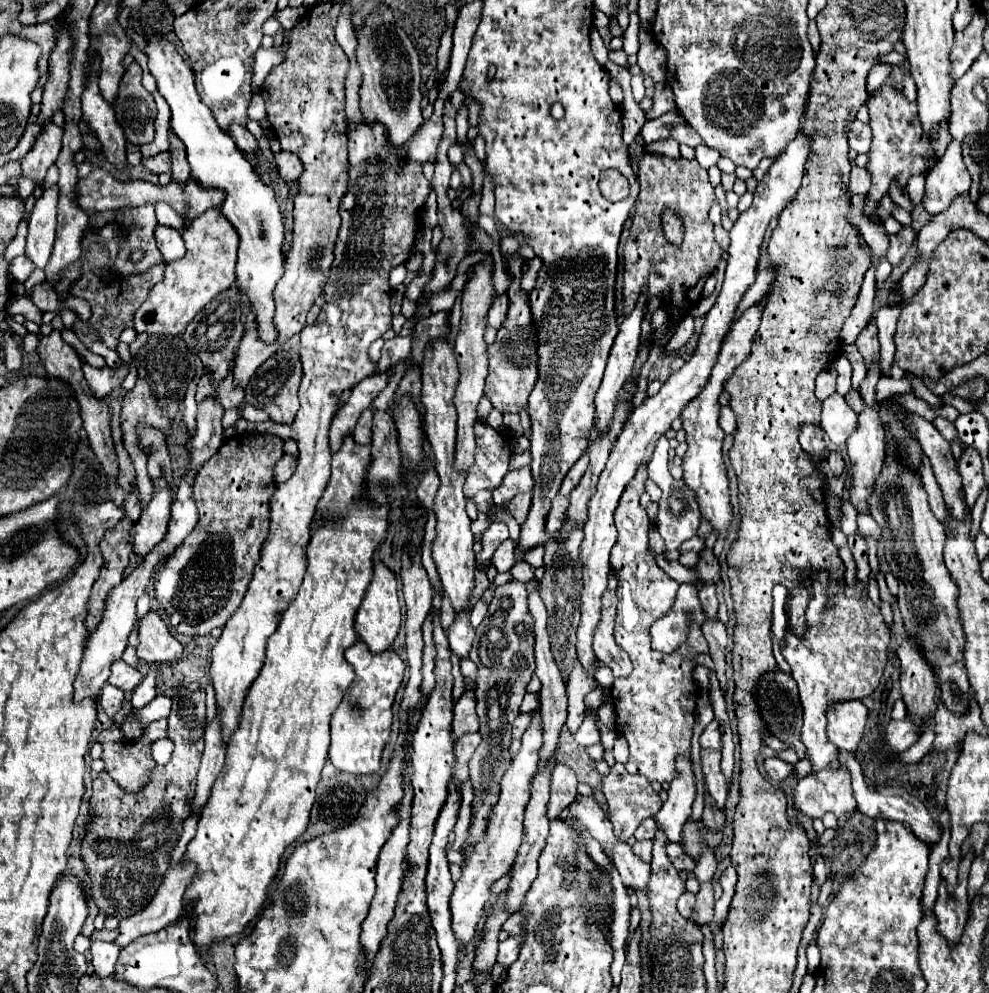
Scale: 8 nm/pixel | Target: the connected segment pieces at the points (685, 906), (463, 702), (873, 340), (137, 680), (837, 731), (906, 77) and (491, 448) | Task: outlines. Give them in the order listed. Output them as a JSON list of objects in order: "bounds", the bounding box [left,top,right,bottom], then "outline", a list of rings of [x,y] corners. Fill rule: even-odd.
[{"bounds":[677,892,695,918],"outline":[[[685,892],[685,894],[679,898],[679,902],[677,902],[677,908],[679,908],[679,912],[681,912],[685,918],[691,916],[693,906],[695,906],[695,896],[693,896],[691,892]]]},{"bounds":[453,690,479,740],"outline":[[[465,690],[459,702],[453,706],[453,736],[455,740],[463,736],[465,732],[477,732],[479,730],[479,718],[477,718],[477,702],[475,702],[475,690]]]},{"bounds":[857,322,879,364],"outline":[[[869,322],[869,326],[859,334],[857,348],[865,360],[865,364],[879,364],[879,340],[877,340],[877,326],[875,322]]]},{"bounds":[109,660,143,692],"outline":[[[125,660],[113,662],[111,676],[109,676],[109,682],[113,686],[121,688],[123,692],[133,692],[141,684],[141,680],[143,680],[143,674],[137,668],[129,666]]]},{"bounds":[827,700,867,752],"outline":[[[861,700],[839,702],[827,714],[827,736],[843,752],[857,752],[865,724],[867,724],[867,706]]]},{"bounds":[901,72,917,102],"outline":[[[907,72],[907,74],[903,74],[903,82],[901,82],[901,92],[903,92],[903,96],[909,100],[909,102],[915,102],[915,94],[917,94],[917,88],[915,88],[915,82]]]},{"bounds":[465,422,511,496],"outline":[[[477,422],[475,426],[477,438],[477,454],[475,464],[469,468],[465,482],[465,496],[475,496],[479,490],[495,490],[503,476],[507,474],[507,464],[511,456],[509,440],[503,432],[493,430],[485,422]]]}]

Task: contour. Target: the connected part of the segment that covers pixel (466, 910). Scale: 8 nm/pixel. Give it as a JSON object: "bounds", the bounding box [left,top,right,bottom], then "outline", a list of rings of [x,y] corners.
{"bounds":[451,708,541,944],"outline":[[[539,708],[533,710],[535,718],[531,722],[531,726],[527,728],[527,732],[521,738],[521,750],[519,754],[513,758],[509,770],[505,772],[503,780],[501,780],[501,794],[499,794],[499,802],[491,812],[489,824],[487,824],[487,836],[477,844],[477,848],[467,856],[465,866],[461,868],[461,878],[459,882],[455,882],[455,890],[451,896],[451,916],[453,916],[453,930],[459,942],[467,944],[475,932],[477,932],[477,924],[483,920],[485,916],[485,906],[489,904],[489,888],[495,880],[503,878],[509,872],[511,862],[515,860],[517,848],[523,842],[523,814],[525,814],[525,806],[529,802],[529,782],[535,774],[537,768],[537,760],[539,760],[539,748],[541,748],[541,718],[539,718]]]}

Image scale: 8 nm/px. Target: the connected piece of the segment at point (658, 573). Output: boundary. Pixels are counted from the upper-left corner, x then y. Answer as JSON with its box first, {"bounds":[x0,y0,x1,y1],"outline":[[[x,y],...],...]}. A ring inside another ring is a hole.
{"bounds":[611,466,707,784],"outline":[[[641,466],[641,470],[637,470],[633,480],[625,488],[615,510],[615,526],[619,532],[619,538],[611,550],[611,570],[619,576],[615,640],[629,654],[633,662],[633,672],[627,678],[615,678],[611,696],[615,712],[619,712],[617,728],[629,742],[629,760],[625,762],[627,772],[641,774],[649,782],[663,784],[677,778],[677,758],[689,758],[691,754],[697,702],[697,686],[693,682],[693,656],[699,652],[707,652],[707,640],[701,630],[693,630],[693,634],[689,634],[689,642],[669,658],[657,654],[649,644],[649,626],[651,622],[667,614],[669,606],[673,606],[679,584],[657,566],[655,556],[647,546],[647,528],[651,520],[639,504],[639,498],[645,492],[645,480],[647,466]]]}

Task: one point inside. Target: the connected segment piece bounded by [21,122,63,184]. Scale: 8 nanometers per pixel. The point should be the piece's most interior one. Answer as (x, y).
(45, 151)

